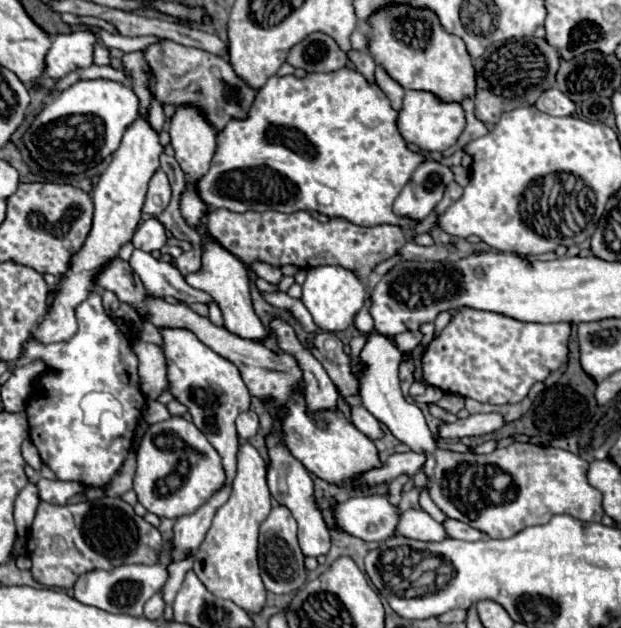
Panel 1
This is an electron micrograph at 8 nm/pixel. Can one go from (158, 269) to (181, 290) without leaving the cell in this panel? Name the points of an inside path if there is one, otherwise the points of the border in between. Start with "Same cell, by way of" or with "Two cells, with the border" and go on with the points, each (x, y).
Same cell, by way of (172, 276)

